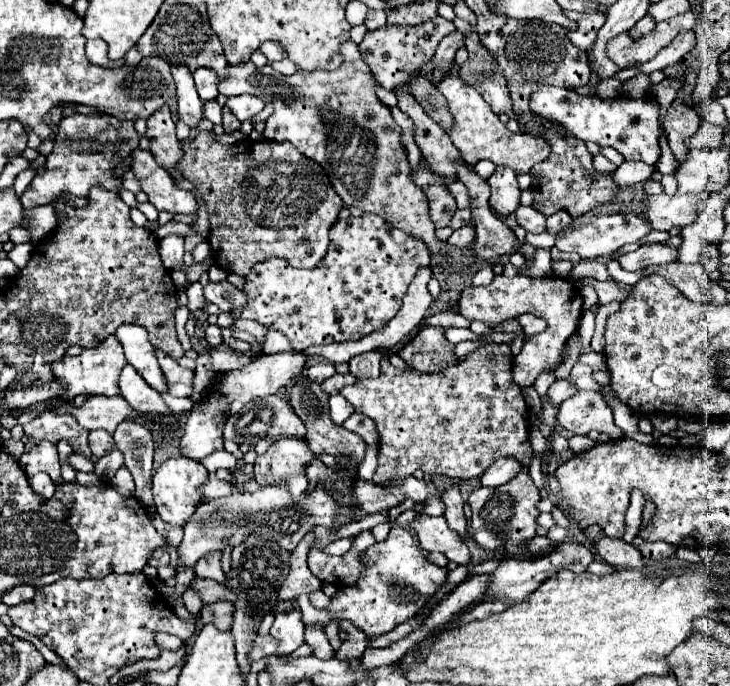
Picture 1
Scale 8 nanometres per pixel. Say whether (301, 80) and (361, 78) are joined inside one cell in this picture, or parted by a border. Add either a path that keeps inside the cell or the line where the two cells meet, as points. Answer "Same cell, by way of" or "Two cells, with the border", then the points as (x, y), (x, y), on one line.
Same cell, by way of (358, 80)

